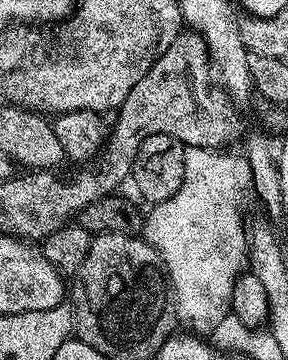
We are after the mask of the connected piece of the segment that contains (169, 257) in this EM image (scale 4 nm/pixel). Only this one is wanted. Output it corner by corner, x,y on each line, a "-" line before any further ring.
186,147
185,148
185,156
183,157
183,185
179,185
179,193
175,193
175,197
167,197
167,201
163,201
162,203
154,203
152,206
148,208
147,214
145,215
145,225
143,228
143,238
146,243
149,243
155,249
155,253
159,253
159,257
163,261
163,265
165,266
165,272
169,275
169,286
173,288
173,297
177,301
177,318
180,320
182,324
190,323
192,330
197,333
209,333
212,332
213,327
215,325
219,325
219,321
223,321
223,317
227,314
230,314
231,304
233,301
233,290
235,289
235,285
237,284
238,279
241,278
243,272
247,267
247,254
246,254
246,242
245,242
245,228
246,228
246,220
241,220
241,194
246,190
247,192
252,188
253,178
251,177
251,169
249,168
248,159
242,157
240,154
237,155
225,155
229,153
222,153
217,149
210,149
208,147

